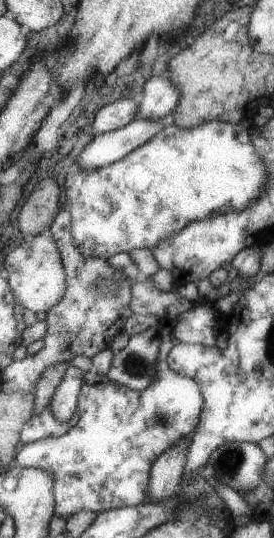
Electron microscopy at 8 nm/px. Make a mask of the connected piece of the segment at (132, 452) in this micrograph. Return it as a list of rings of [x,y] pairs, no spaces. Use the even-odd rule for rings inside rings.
[[[206,299],[197,300],[196,307],[182,313],[176,318],[167,317],[159,320],[162,346],[158,357],[158,374],[146,390],[132,390],[118,383],[83,384],[78,403],[79,421],[69,432],[62,436],[50,437],[38,442],[21,446],[17,454],[17,465],[23,467],[47,468],[55,477],[54,496],[56,497],[56,515],[65,522],[75,517],[79,511],[101,512],[140,506],[145,504],[150,493],[152,467],[167,449],[181,440],[192,438],[198,428],[200,415],[204,406],[202,385],[193,378],[182,376],[171,365],[169,356],[177,344],[203,344],[214,346],[220,334],[216,313],[225,316],[217,309],[215,302]]]

